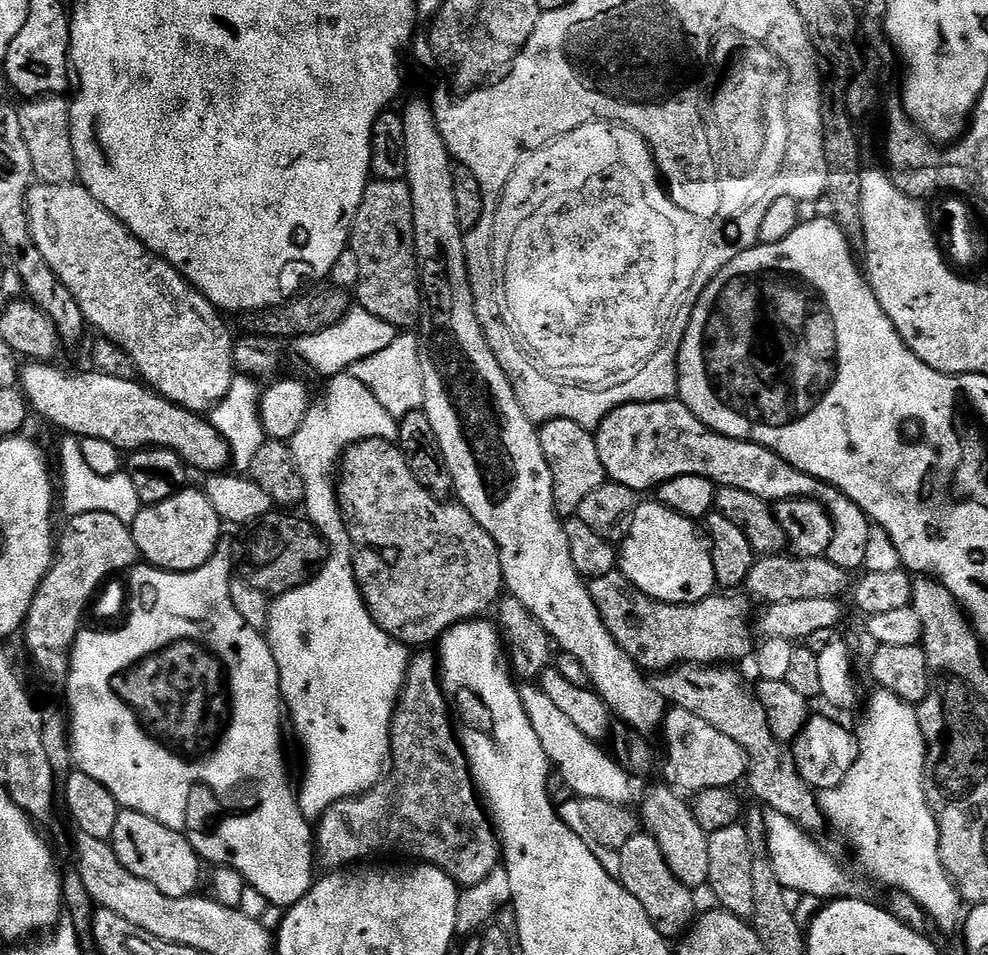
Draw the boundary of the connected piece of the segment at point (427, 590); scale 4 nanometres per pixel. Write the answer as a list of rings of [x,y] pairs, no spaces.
[[[363,440],[357,444],[353,444],[347,452],[344,453],[338,465],[338,495],[340,498],[340,509],[344,515],[344,521],[348,527],[348,533],[352,539],[353,545],[357,549],[369,548],[370,551],[376,552],[376,556],[380,560],[360,560],[355,561],[356,580],[360,584],[360,592],[364,595],[364,600],[368,603],[368,609],[372,611],[372,617],[376,619],[388,633],[401,644],[405,646],[413,646],[412,644],[420,644],[416,646],[432,646],[439,641],[440,637],[445,636],[447,632],[455,624],[464,624],[467,620],[474,620],[485,615],[484,612],[488,607],[495,605],[501,599],[502,593],[505,591],[504,571],[502,570],[502,562],[500,561],[500,548],[494,542],[494,538],[490,538],[490,534],[486,534],[486,530],[482,530],[482,526],[478,526],[478,522],[470,514],[470,510],[464,508],[459,502],[442,502],[442,500],[425,489],[421,482],[411,472],[410,465],[406,462],[403,452],[391,440]]]

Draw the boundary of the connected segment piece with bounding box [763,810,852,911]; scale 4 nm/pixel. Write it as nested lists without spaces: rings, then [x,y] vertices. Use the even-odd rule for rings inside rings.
[[[771,810],[763,813],[764,829],[768,841],[768,856],[772,859],[774,874],[784,887],[785,905],[797,911],[802,904],[802,895],[817,896],[820,902],[831,902],[849,895],[852,880],[811,840],[809,833],[786,814]]]

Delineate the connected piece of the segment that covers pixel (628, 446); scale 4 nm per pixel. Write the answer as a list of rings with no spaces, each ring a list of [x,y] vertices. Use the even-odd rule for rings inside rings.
[[[673,398],[671,400],[659,400],[658,402],[646,402],[645,404],[623,404],[622,407],[616,408],[606,417],[603,422],[600,423],[600,427],[595,429],[594,432],[596,438],[596,445],[598,446],[598,456],[602,458],[602,466],[604,467],[607,479],[613,484],[621,484],[622,486],[630,486],[630,490],[639,492],[641,494],[647,494],[648,491],[659,489],[660,485],[666,483],[670,478],[682,478],[686,474],[694,474],[695,476],[701,476],[702,478],[710,478],[720,488],[737,488],[738,490],[746,490],[749,494],[758,494],[758,498],[769,502],[779,502],[782,500],[816,500],[819,504],[823,504],[828,510],[828,516],[832,519],[832,525],[834,526],[836,533],[834,538],[830,542],[828,547],[828,560],[834,562],[834,566],[842,566],[842,570],[846,570],[848,573],[855,573],[855,568],[858,570],[864,568],[866,562],[866,544],[870,539],[870,532],[874,527],[868,516],[862,511],[856,503],[851,500],[845,492],[834,487],[832,484],[828,484],[824,480],[814,478],[810,474],[806,474],[802,470],[798,470],[794,466],[790,466],[790,462],[786,462],[778,454],[774,454],[768,448],[764,448],[760,444],[754,444],[751,440],[735,440],[729,436],[723,436],[714,431],[713,428],[708,428],[703,422],[698,419],[694,413],[692,413],[686,405],[680,403],[679,399]]]

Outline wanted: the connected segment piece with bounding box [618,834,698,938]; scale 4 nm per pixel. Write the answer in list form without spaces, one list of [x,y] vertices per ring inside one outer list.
[[[637,834],[626,846],[619,849],[620,872],[618,879],[623,884],[624,889],[646,910],[646,914],[654,922],[654,926],[664,937],[680,938],[685,935],[697,923],[698,912],[696,916],[696,900],[692,897],[693,889],[687,884],[683,884],[670,870],[670,866],[662,854],[662,846],[652,836],[647,834]]]

